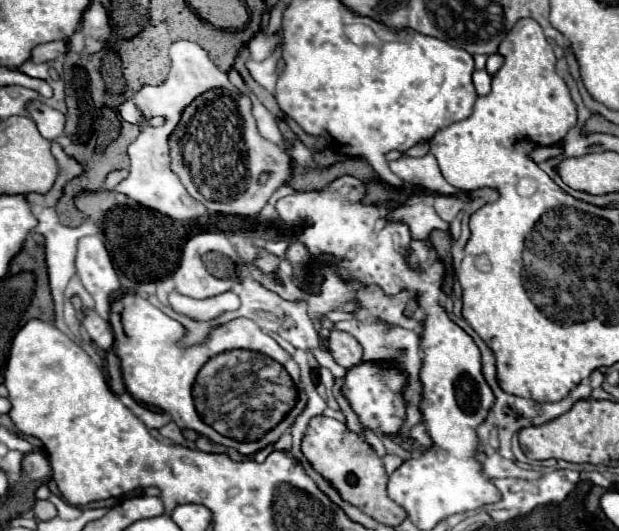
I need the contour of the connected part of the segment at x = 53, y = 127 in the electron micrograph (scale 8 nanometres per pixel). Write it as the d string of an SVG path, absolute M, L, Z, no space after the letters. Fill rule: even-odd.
M31 100L27 104L27 110L29 110L29 116L33 118L33 122L37 124L39 132L55 142L61 134L63 134L63 128L65 128L65 114L61 114L59 110L51 108L49 104L41 102L41 100Z

